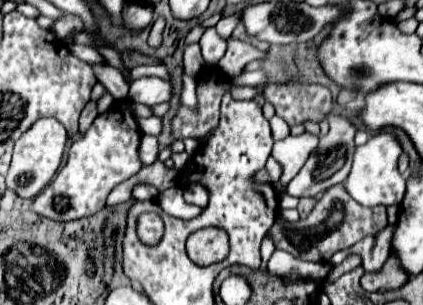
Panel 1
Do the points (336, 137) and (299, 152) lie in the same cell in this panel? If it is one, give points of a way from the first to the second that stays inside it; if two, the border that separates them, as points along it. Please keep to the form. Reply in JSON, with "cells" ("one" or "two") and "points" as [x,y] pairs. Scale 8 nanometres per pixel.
{"cells":"two","points":[[285,187],[300,172],[308,157],[318,148],[320,136]]}

